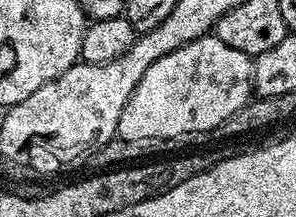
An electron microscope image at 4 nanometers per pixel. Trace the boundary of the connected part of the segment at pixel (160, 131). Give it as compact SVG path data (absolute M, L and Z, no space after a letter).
M216 34L201 36L147 66L147 74L139 78L139 86L119 114L117 136L131 142L143 138L181 140L192 132L214 131L249 103L252 92L253 57L227 46Z

